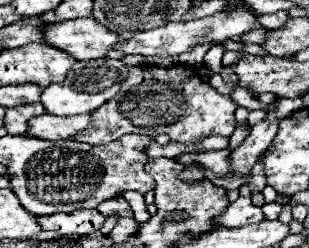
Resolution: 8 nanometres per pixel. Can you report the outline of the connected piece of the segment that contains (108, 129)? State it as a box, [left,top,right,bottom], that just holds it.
[72,64,236,146]

